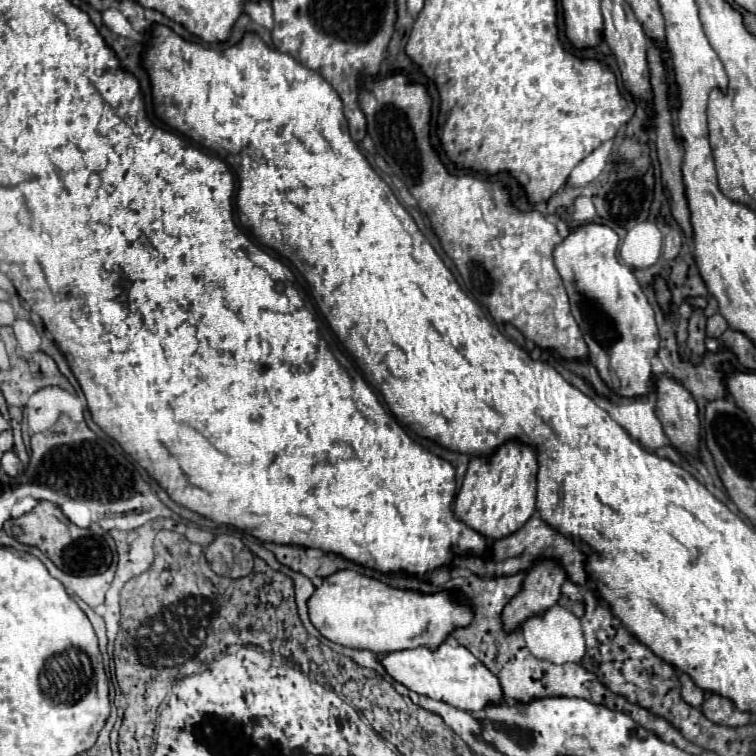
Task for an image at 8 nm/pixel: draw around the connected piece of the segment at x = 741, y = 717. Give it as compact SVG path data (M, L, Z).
M710 694L700 708L706 714L706 718L710 718L716 724L744 726L750 722L748 712L740 712L728 698L722 698L720 694Z

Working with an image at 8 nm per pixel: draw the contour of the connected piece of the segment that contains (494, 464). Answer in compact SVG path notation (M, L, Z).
M506 442L490 458L474 456L454 502L454 514L486 540L498 540L520 530L536 510L536 452L522 442Z

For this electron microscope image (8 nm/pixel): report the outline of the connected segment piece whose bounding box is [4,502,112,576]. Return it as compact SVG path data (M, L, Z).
M38 502L30 512L16 520L8 520L4 524L4 532L12 534L18 542L36 546L40 548L62 572L66 574L78 574L78 576L88 576L88 574L100 574L110 566L112 554L106 542L92 534L90 530L74 526L56 504L52 502Z

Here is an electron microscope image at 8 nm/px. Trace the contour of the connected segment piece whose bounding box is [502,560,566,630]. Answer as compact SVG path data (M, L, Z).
M542 560L534 564L522 582L522 592L518 592L502 610L502 622L506 622L506 630L514 630L514 626L522 626L530 614L542 614L554 606L560 598L560 588L566 580L566 572L554 560Z

